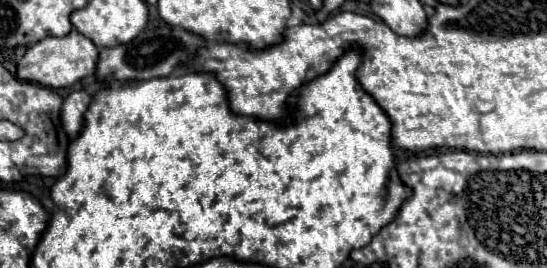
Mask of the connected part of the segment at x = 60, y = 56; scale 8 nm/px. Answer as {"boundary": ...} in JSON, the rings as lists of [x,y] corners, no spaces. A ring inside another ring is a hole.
{"boundary":[[[73,29],[65,37],[45,37],[35,45],[31,45],[17,65],[17,77],[33,83],[43,83],[45,87],[55,87],[55,89],[71,87],[83,77],[93,75],[97,71],[97,61],[99,61],[97,45],[85,35],[81,35],[77,29]]]}

